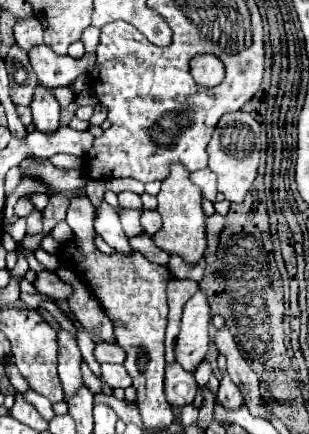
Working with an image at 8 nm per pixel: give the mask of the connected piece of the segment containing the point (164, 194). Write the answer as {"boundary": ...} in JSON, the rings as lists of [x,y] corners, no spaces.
{"boundary":[[[171,165],[171,175],[163,181],[161,191],[157,195],[157,211],[163,217],[163,227],[153,235],[153,241],[159,249],[169,255],[181,257],[189,265],[197,265],[203,259],[203,251],[207,247],[205,241],[205,215],[201,209],[201,189],[195,187],[189,179],[189,171],[181,165]]]}

